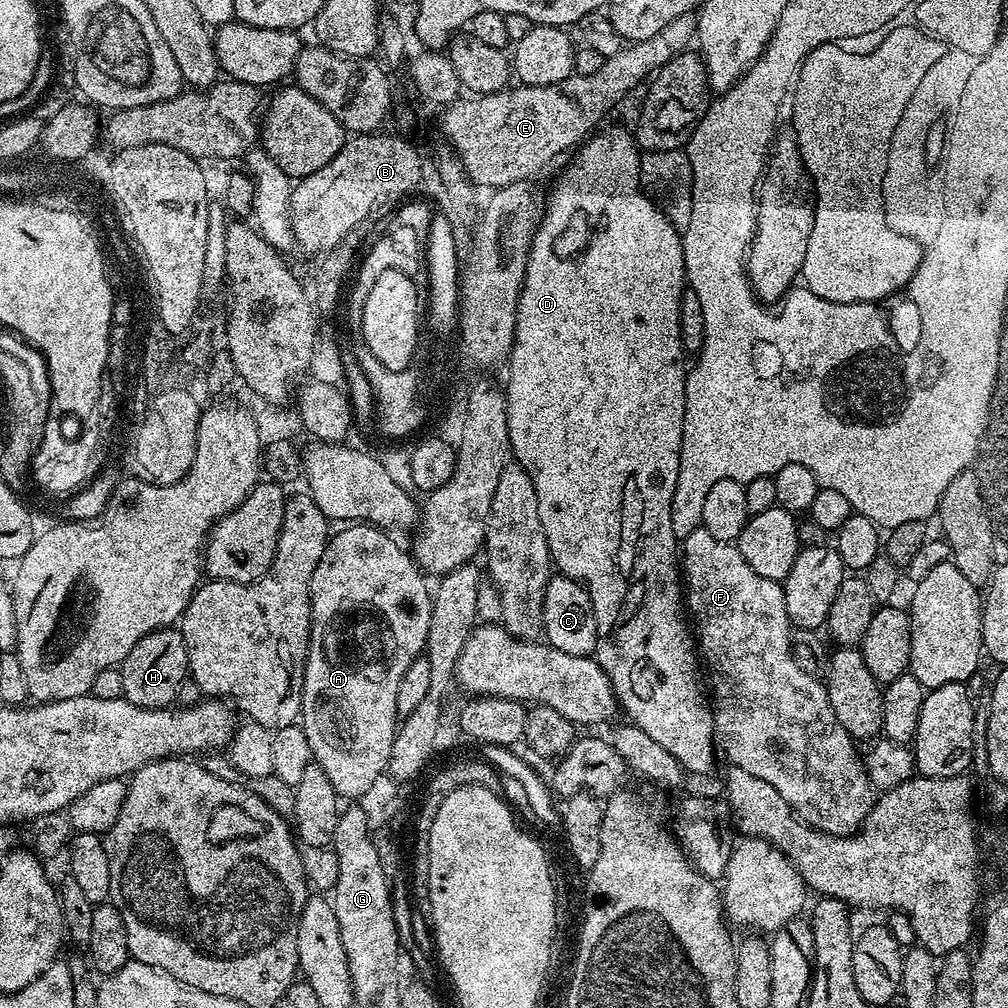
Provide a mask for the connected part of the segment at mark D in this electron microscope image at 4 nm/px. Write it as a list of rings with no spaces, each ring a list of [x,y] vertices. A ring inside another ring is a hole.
[[[612,128],[609,132],[604,131],[597,131],[575,149],[574,155],[576,157],[569,162],[568,169],[557,178],[556,185],[552,188],[552,193],[547,193],[546,203],[543,205],[543,216],[533,235],[532,249],[529,254],[529,260],[526,262],[524,282],[520,285],[520,301],[516,307],[516,337],[512,343],[512,352],[506,361],[506,369],[508,368],[508,386],[506,385],[509,426],[508,447],[511,455],[514,457],[515,463],[521,464],[526,470],[526,474],[530,474],[530,482],[534,482],[534,490],[538,494],[538,518],[542,518],[542,530],[546,530],[546,542],[552,555],[555,571],[561,576],[568,576],[571,580],[578,580],[587,587],[590,598],[592,599],[592,605],[594,606],[594,618],[596,619],[596,651],[594,653],[594,659],[600,663],[602,670],[610,678],[612,689],[614,690],[623,715],[625,712],[628,715],[626,716],[627,719],[632,724],[640,727],[651,738],[654,738],[654,741],[658,742],[664,750],[668,750],[677,759],[678,763],[681,764],[685,773],[692,774],[692,772],[697,772],[698,775],[704,776],[715,766],[716,756],[718,757],[716,717],[714,715],[713,705],[706,702],[705,681],[704,684],[700,681],[700,672],[702,676],[702,660],[698,655],[698,644],[694,639],[693,629],[686,619],[686,596],[682,591],[682,576],[678,571],[678,537],[674,534],[674,526],[670,526],[670,506],[674,498],[674,490],[678,486],[678,466],[680,465],[680,451],[682,450],[682,418],[686,414],[686,382],[684,381],[686,375],[686,363],[684,364],[686,353],[684,343],[682,342],[682,334],[680,333],[680,303],[682,302],[682,294],[686,290],[682,232],[671,224],[664,210],[661,210],[659,207],[656,209],[655,202],[647,196],[646,193],[648,192],[642,187],[640,178],[642,152],[634,139],[633,133],[631,131],[623,132],[620,128]]]

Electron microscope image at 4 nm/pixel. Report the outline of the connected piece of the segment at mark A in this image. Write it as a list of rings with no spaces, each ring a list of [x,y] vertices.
[[[352,522],[344,528],[340,533],[333,535],[329,539],[326,550],[322,554],[322,558],[318,558],[318,567],[314,570],[314,578],[310,582],[310,602],[312,603],[312,629],[310,630],[310,638],[308,639],[308,657],[304,663],[304,685],[302,686],[302,706],[300,707],[300,719],[298,721],[299,727],[304,729],[306,734],[306,742],[310,742],[310,750],[312,751],[312,759],[318,765],[322,766],[322,770],[326,770],[326,778],[330,778],[330,786],[334,786],[337,797],[343,798],[348,802],[356,802],[361,799],[362,796],[366,794],[366,790],[369,790],[370,786],[373,785],[374,781],[377,780],[382,775],[385,775],[388,770],[387,763],[390,761],[390,750],[394,745],[394,738],[398,727],[398,713],[396,707],[398,706],[398,685],[402,683],[402,674],[406,674],[406,670],[410,667],[415,660],[421,659],[422,653],[425,651],[427,646],[427,631],[430,630],[430,620],[432,614],[432,604],[433,604],[433,593],[428,592],[428,584],[424,579],[426,579],[425,573],[422,571],[420,565],[413,559],[413,553],[403,548],[398,541],[395,540],[395,535],[389,534],[383,528],[377,528],[374,524],[365,524],[363,522]]]

